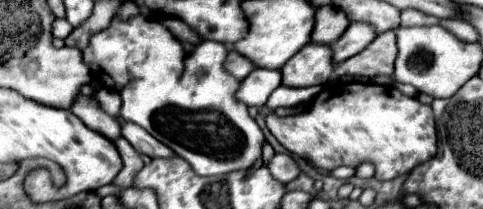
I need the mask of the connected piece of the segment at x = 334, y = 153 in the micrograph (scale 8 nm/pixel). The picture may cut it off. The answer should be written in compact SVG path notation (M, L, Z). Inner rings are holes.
M370 82L328 84L302 114L276 116L272 112L266 116L266 126L288 152L298 154L316 168L334 170L340 164L356 168L360 162L372 162L378 180L408 174L418 164L434 158L438 150L432 108L404 96L394 86Z

